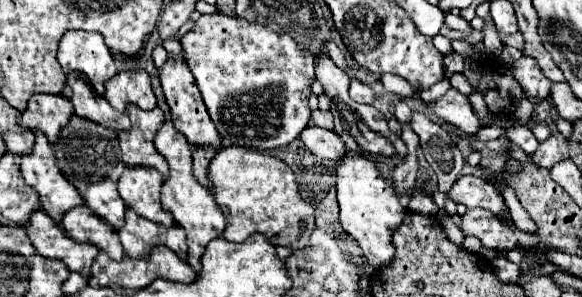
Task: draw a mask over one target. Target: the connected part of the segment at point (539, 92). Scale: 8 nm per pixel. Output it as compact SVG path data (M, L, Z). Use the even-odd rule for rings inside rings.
M523 55L523 59L519 59L515 63L513 71L517 75L517 81L525 87L525 93L529 97L535 97L535 99L549 97L549 89L551 89L553 83L541 73L535 59L529 59L527 55Z

